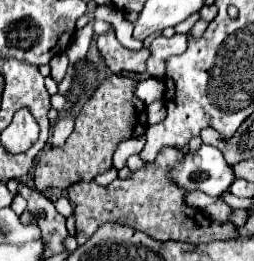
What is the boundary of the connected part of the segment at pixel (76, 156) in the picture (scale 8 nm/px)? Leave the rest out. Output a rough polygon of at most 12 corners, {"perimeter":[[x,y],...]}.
{"perimeter":[[111,74],[85,100],[35,186],[69,188],[111,170],[119,142],[143,136],[137,80]]}

